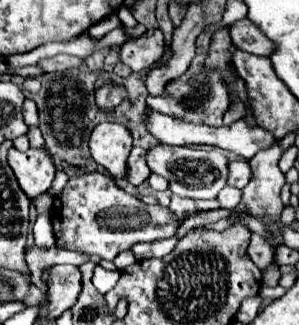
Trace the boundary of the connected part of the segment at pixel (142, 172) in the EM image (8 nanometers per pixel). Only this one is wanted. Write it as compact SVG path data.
M133 147L131 149L131 155L127 159L127 181L133 183L135 187L139 187L149 177L149 173L151 173L149 167L145 165L143 155L145 155L145 149Z

